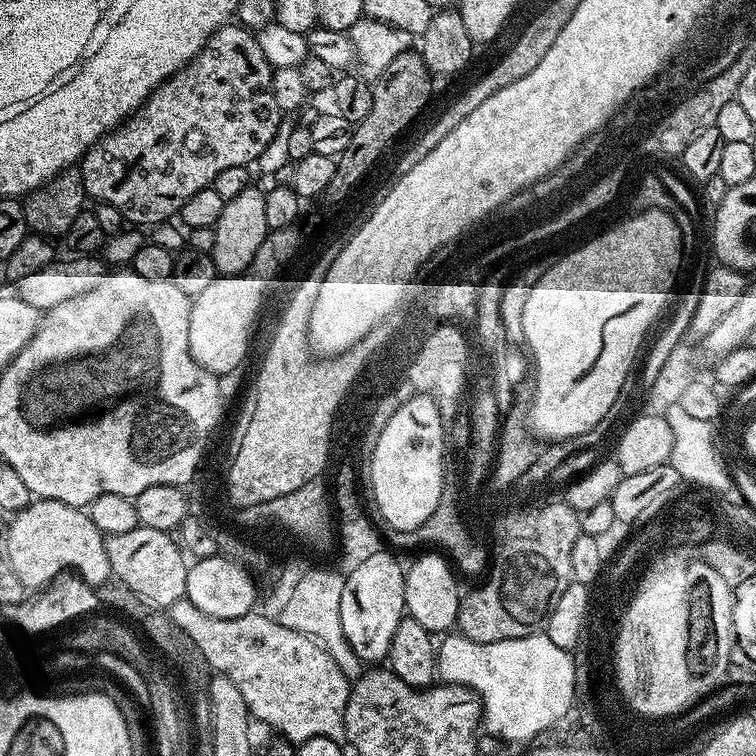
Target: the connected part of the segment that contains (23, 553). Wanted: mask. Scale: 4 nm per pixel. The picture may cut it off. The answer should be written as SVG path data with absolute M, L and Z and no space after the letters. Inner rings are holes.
M33 499L31 504L27 504L22 511L15 513L6 529L6 548L12 567L12 576L19 580L25 589L43 589L65 570L71 570L79 574L86 583L93 586L101 586L112 576L110 558L106 558L105 535L99 532L90 522L87 511L75 508L69 504L63 504L57 500Z

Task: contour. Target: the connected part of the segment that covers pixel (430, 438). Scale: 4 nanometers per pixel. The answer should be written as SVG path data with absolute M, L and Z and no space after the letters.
M414 394L404 405L398 406L394 416L390 418L389 424L383 427L379 443L374 446L373 456L370 461L372 466L372 474L370 477L370 483L372 483L372 496L376 499L377 506L380 507L380 516L385 520L383 523L399 532L418 530L418 526L424 524L426 518L430 514L434 514L438 511L436 500L440 500L444 496L444 432L446 432L446 425L442 422L442 418L437 412L438 406L434 406L434 402L430 397Z

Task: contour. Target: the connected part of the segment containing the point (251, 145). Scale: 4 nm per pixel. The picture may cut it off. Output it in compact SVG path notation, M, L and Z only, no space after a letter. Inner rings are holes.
M236 22L223 24L186 67L179 68L151 92L137 112L90 146L78 164L87 195L120 211L132 226L171 221L180 207L198 190L209 187L222 170L251 165L251 160L271 146L282 120L272 93L273 71L249 29Z

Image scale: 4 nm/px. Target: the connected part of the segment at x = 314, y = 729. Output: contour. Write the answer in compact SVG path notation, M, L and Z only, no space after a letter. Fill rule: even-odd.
M186 598L170 605L166 609L166 615L172 625L198 646L198 650L204 655L205 665L213 673L230 678L230 682L238 686L242 698L246 698L249 713L268 723L273 733L280 735L281 732L285 741L296 746L319 736L347 741L344 715L350 681L342 674L338 663L334 662L327 650L321 647L319 640L314 640L298 630L287 629L271 615L268 617L249 614L238 618L214 618L210 614L202 614L202 610L198 610L198 606L194 606L194 602Z

